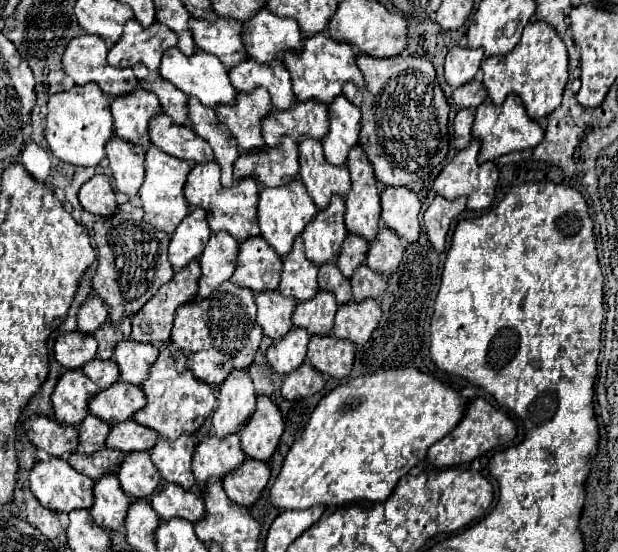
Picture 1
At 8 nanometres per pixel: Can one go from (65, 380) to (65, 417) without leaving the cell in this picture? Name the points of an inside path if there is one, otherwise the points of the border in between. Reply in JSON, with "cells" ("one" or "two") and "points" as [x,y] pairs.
{"cells":"one","points":[[62,410],[69,415]]}

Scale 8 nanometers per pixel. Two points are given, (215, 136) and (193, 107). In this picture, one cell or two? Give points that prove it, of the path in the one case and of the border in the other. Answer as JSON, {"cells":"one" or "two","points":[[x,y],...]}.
{"cells":"one","points":[[208,128]]}

